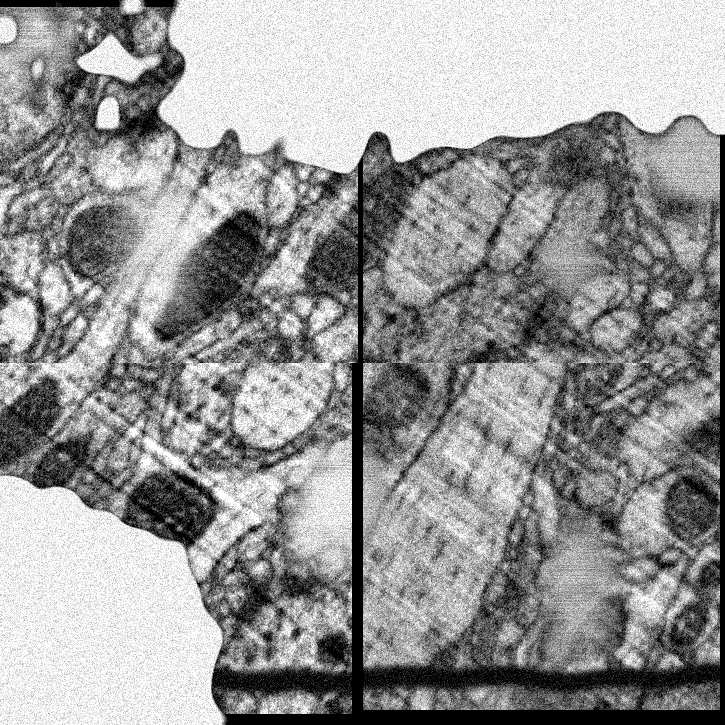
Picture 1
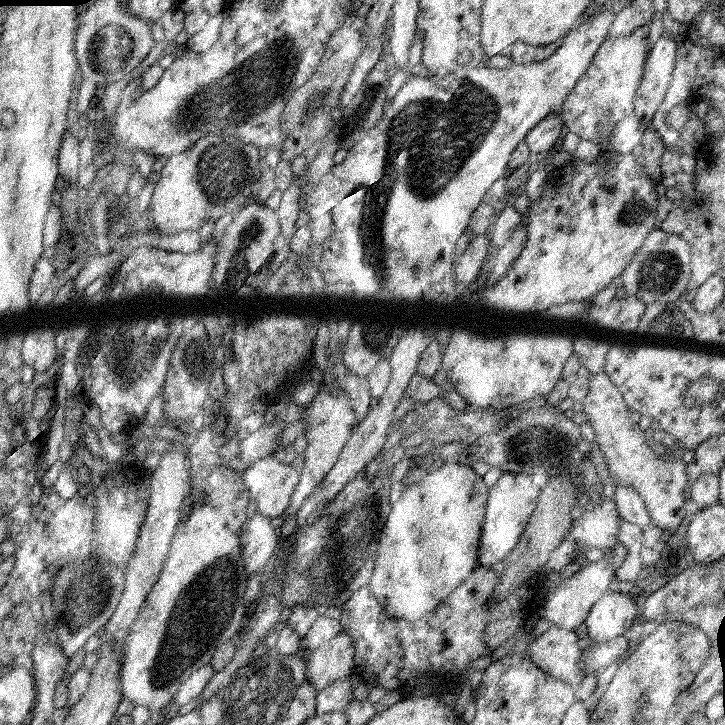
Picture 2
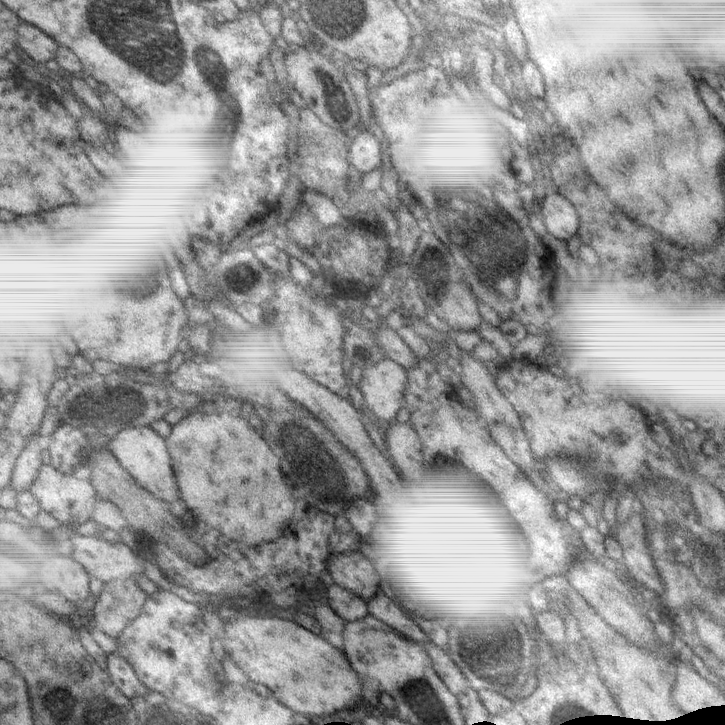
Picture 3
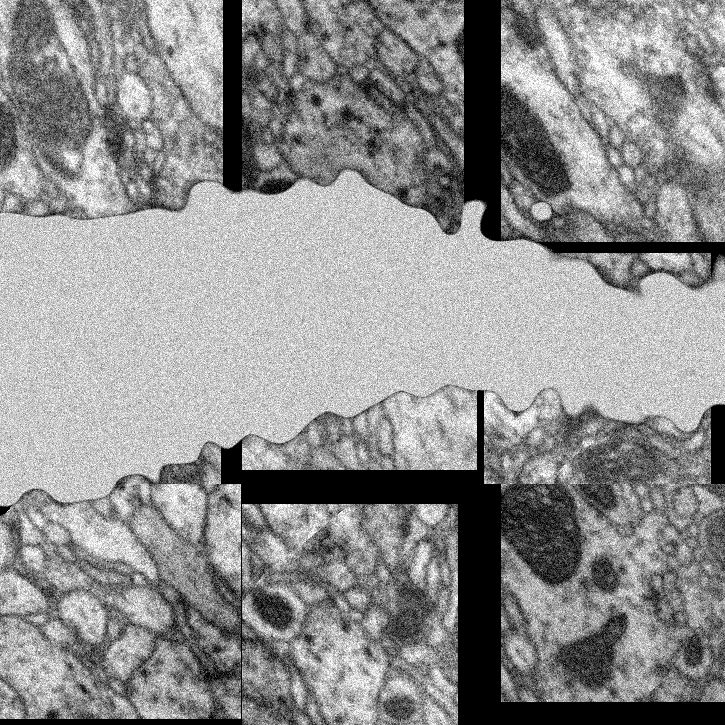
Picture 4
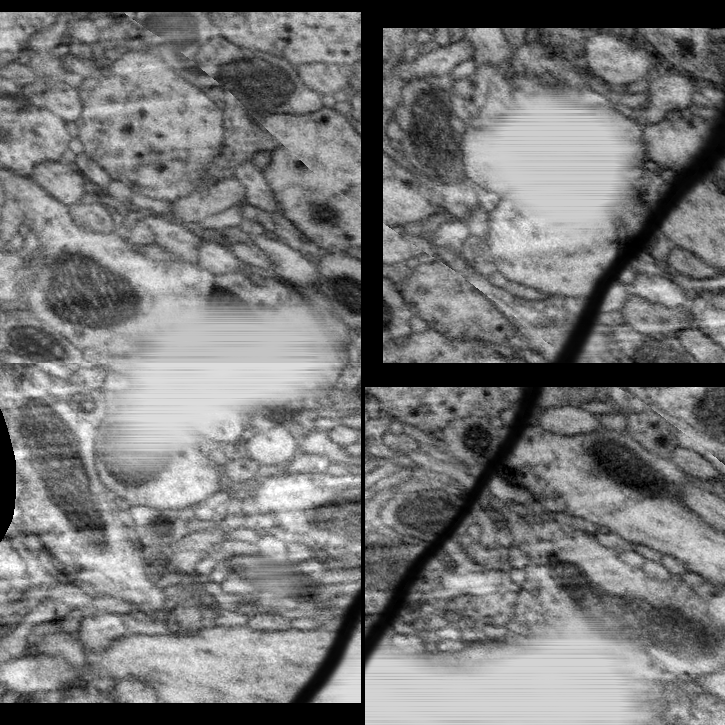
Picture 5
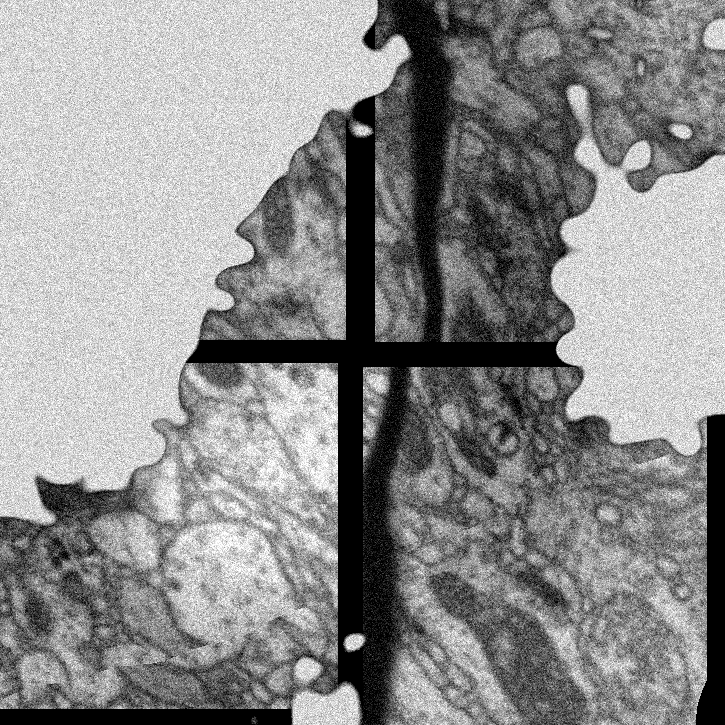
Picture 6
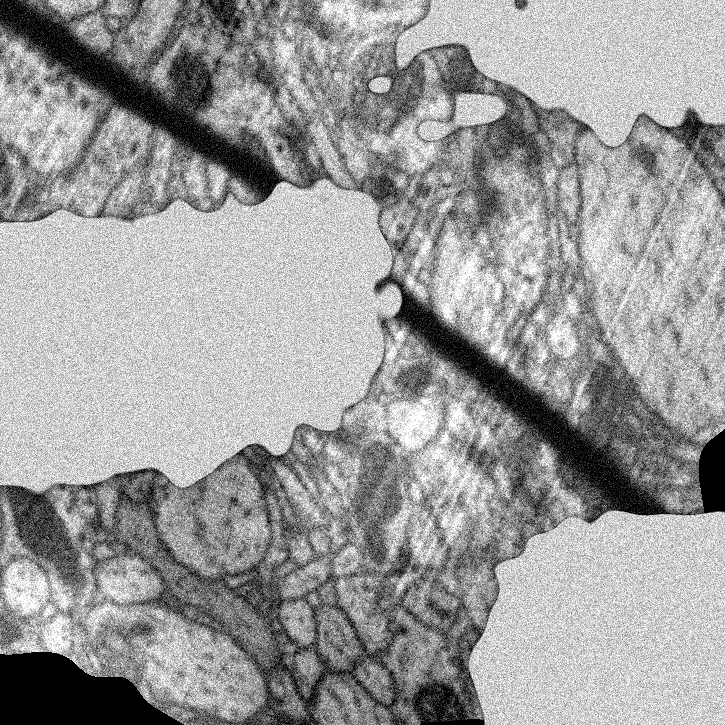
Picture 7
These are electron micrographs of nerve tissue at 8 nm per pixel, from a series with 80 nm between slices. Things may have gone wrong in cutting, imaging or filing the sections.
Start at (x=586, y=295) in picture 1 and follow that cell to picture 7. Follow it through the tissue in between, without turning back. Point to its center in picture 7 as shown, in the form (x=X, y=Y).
(x=126, y=579)

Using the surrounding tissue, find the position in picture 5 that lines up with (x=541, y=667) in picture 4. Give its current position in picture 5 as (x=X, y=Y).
(x=226, y=273)

